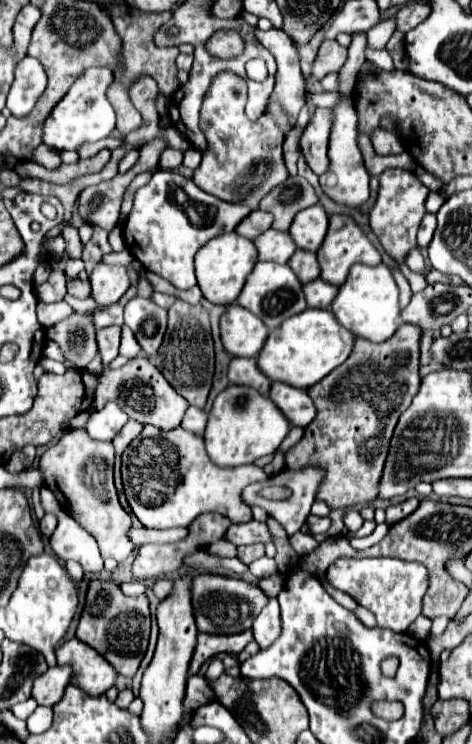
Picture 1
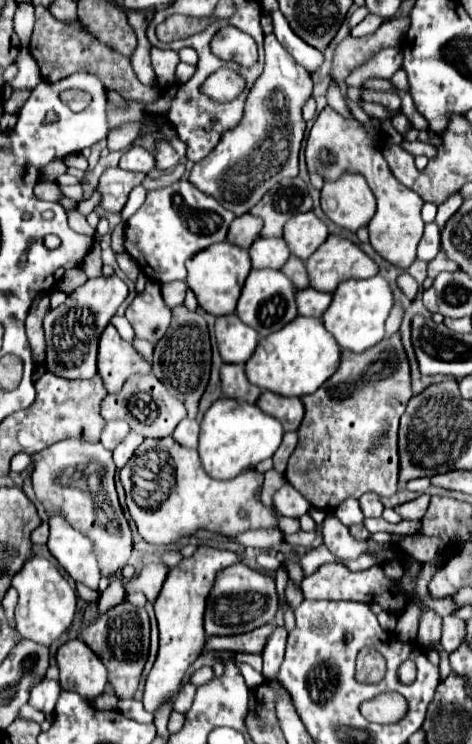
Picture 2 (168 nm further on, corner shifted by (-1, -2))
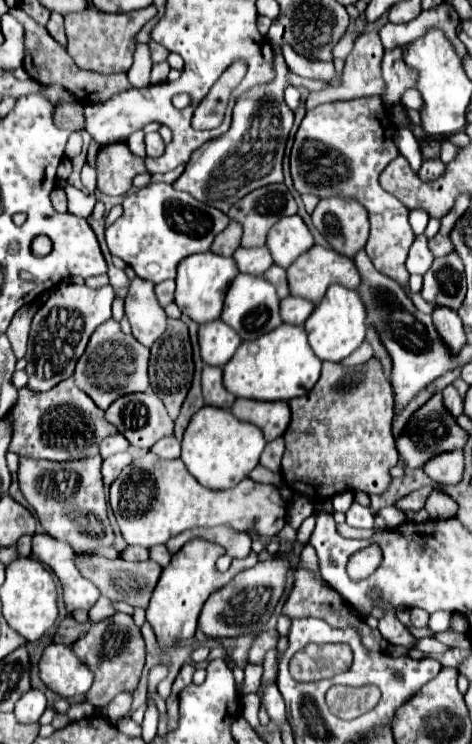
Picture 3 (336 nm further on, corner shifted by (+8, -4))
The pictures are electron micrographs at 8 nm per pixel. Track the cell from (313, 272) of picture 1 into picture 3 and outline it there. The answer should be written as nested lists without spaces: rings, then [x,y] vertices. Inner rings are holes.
[[[272,265],[266,273],[264,273],[264,279],[270,281],[274,287],[276,287],[276,293],[280,299],[288,297],[290,295],[290,289],[288,289],[288,281],[286,281],[286,271],[278,265]]]

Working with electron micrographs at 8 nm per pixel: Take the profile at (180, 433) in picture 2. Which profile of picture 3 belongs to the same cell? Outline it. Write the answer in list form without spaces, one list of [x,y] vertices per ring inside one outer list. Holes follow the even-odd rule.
[[[170,435],[170,437],[164,437],[158,443],[154,443],[150,451],[154,455],[158,455],[160,459],[176,459],[176,457],[180,457],[180,441],[174,435]]]

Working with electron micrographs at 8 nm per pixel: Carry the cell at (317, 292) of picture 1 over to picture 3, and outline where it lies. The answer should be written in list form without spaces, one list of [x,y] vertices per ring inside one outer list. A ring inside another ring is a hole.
[[[286,297],[280,301],[280,317],[288,325],[304,325],[304,321],[314,311],[314,303],[302,297]]]

